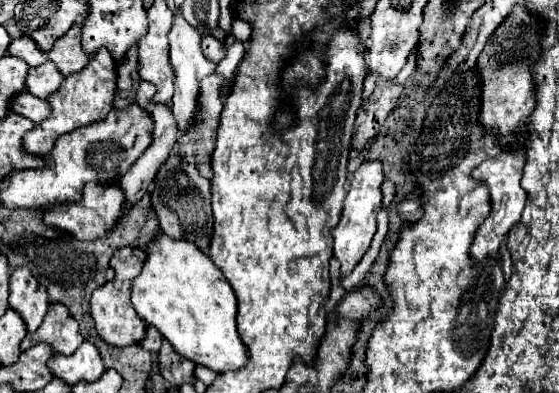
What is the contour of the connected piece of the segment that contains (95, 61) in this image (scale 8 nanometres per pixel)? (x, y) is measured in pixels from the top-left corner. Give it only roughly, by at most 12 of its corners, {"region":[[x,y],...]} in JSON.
{"region":[[100,48],[48,98],[52,116],[24,136],[46,156],[58,136],[102,120],[118,80]]}

